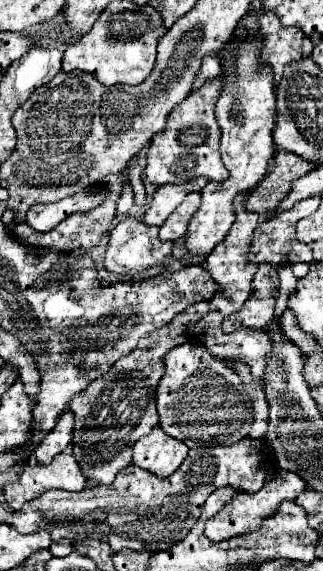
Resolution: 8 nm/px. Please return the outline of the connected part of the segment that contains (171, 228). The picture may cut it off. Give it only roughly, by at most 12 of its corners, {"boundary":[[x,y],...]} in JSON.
{"boundary":[[200,192],[186,196],[160,228],[162,242],[184,238],[200,208]]}

